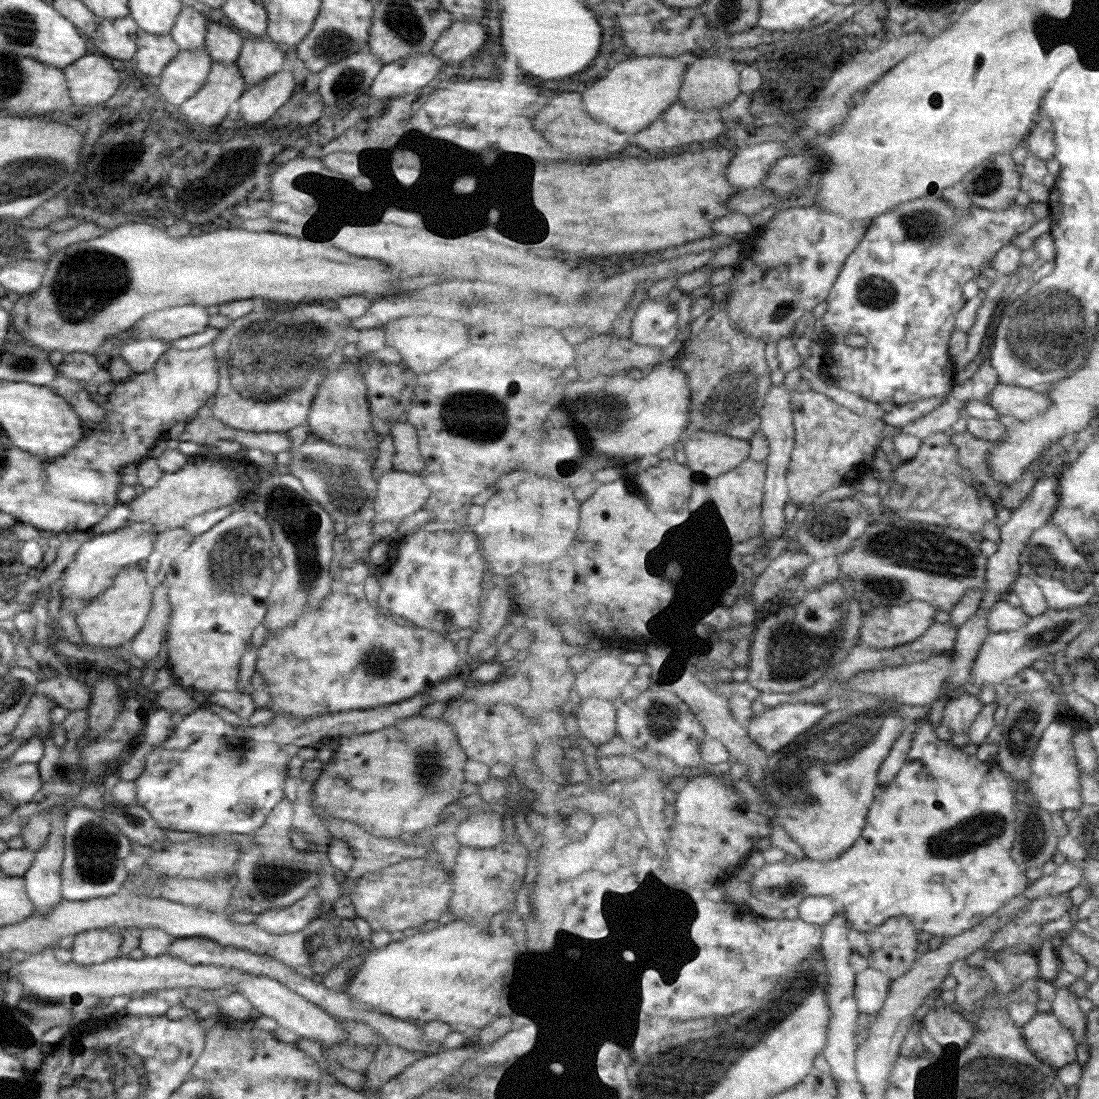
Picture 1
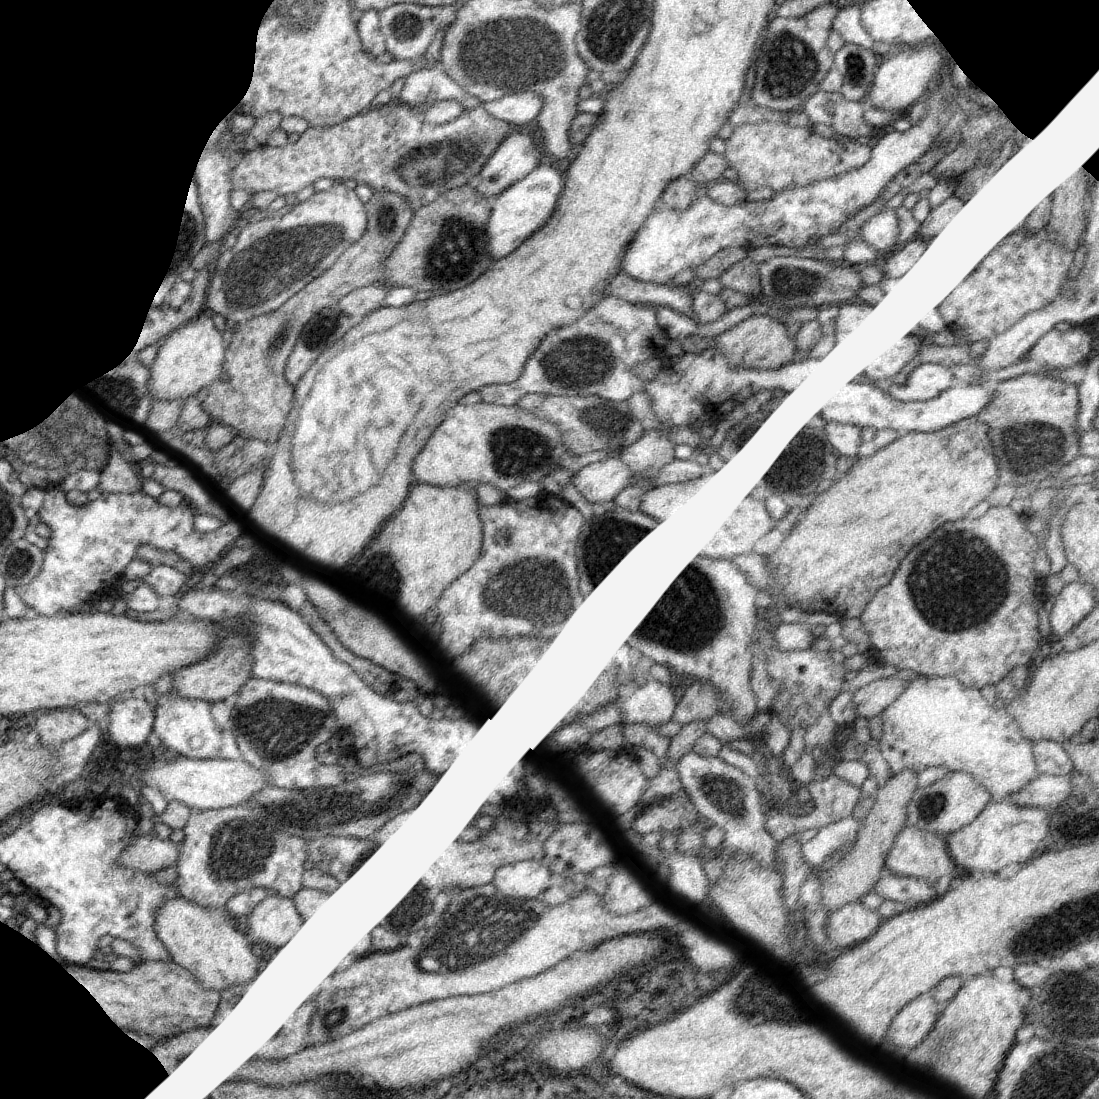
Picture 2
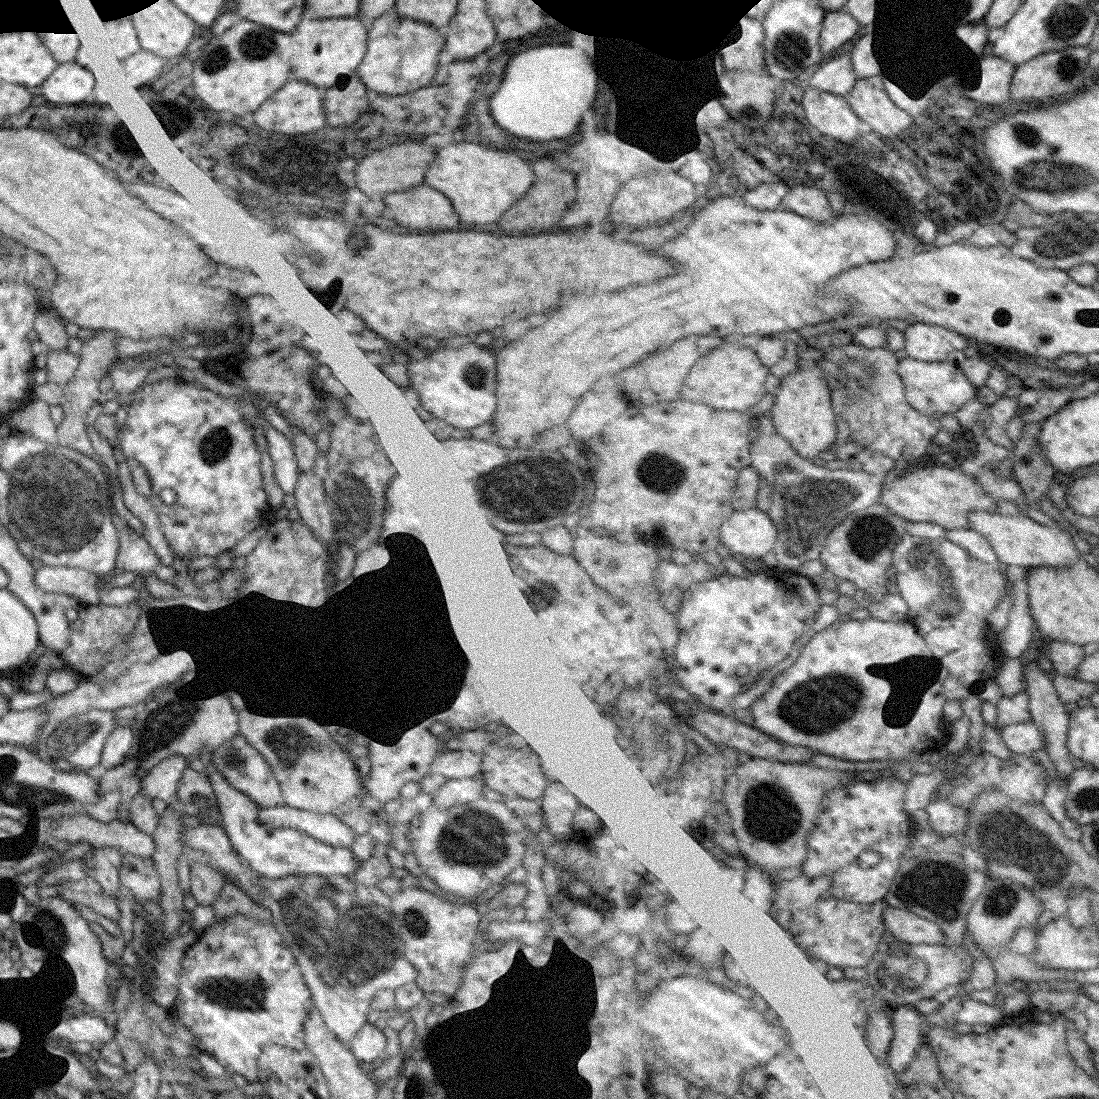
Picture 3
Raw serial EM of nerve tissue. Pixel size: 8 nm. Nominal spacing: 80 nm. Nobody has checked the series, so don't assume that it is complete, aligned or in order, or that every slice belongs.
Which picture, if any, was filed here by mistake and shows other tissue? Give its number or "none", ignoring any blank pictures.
2

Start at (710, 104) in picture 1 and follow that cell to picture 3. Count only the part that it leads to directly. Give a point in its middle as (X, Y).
(400, 167)

